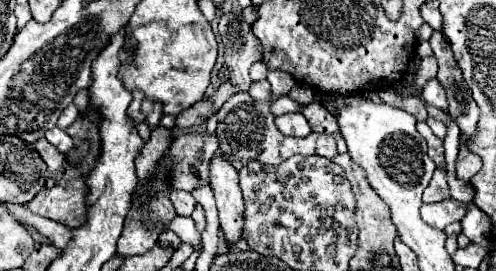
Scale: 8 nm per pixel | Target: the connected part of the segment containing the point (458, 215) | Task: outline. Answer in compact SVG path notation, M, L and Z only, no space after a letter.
M448 199L448 201L440 201L440 203L424 203L420 207L420 213L428 225L432 225L436 229L444 229L450 223L462 221L462 217L468 213L470 207L472 207L472 203Z

